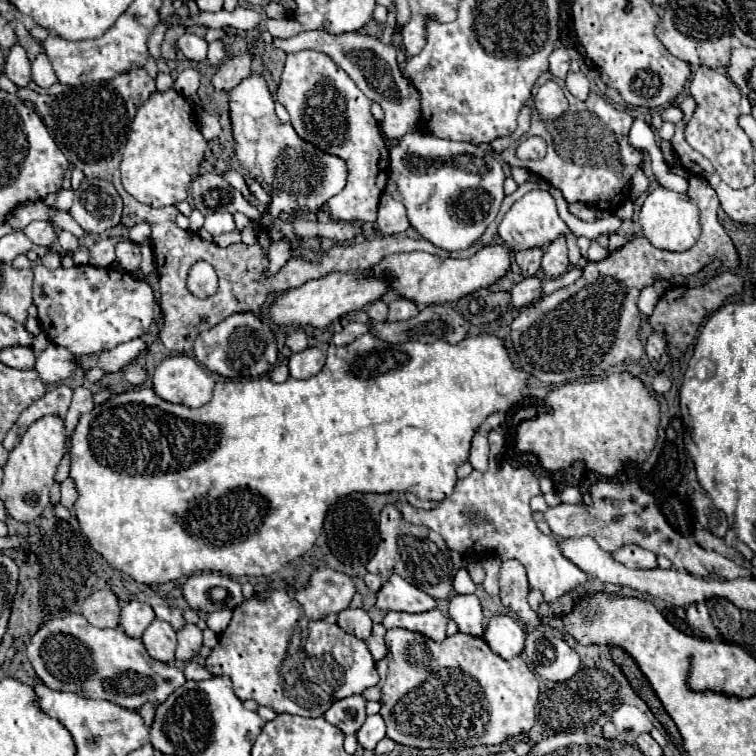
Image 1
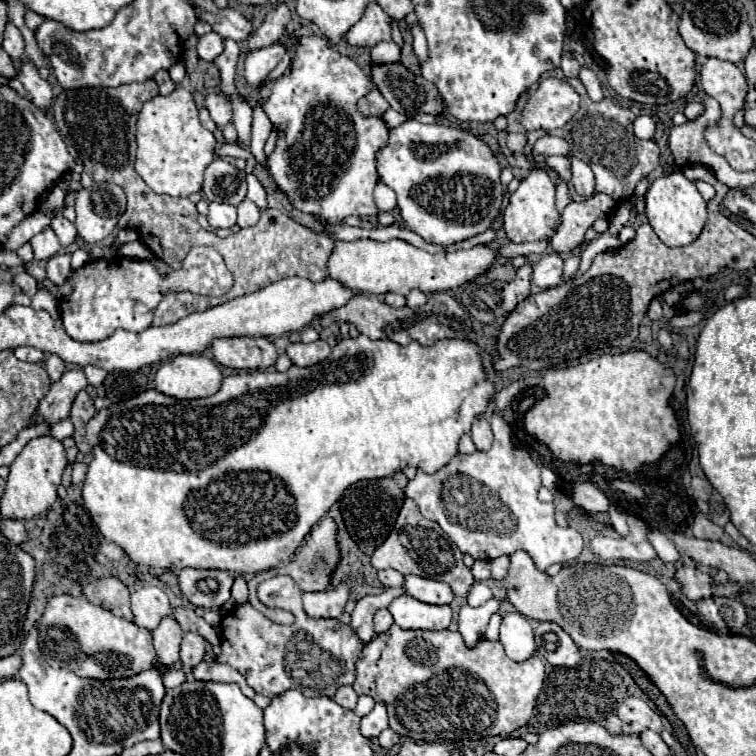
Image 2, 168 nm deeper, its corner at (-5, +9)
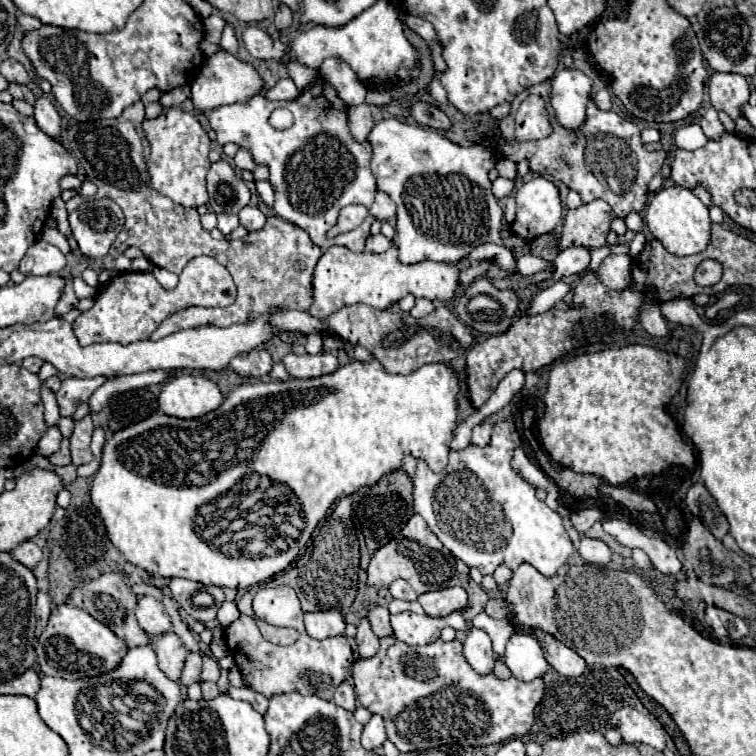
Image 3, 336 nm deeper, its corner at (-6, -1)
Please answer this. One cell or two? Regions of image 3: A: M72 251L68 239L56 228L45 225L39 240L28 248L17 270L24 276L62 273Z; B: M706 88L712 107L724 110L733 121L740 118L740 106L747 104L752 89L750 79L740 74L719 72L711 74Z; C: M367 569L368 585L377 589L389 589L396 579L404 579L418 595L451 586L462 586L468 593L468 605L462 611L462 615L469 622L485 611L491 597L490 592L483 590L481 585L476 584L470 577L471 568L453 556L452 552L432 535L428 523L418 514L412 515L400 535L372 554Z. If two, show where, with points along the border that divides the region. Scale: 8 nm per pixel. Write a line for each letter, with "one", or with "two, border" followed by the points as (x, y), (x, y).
A: two, border (39, 239), (41, 238), (52, 243), (68, 256)
B: one
C: one

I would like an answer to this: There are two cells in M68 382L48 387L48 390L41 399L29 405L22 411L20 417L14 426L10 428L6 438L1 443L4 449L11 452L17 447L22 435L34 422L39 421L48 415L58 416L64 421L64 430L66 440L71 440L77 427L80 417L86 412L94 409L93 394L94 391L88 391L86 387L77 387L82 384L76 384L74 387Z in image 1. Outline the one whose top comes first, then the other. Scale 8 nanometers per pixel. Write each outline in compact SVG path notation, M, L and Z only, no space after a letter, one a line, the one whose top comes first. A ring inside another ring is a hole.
M66 382L48 387L46 394L41 399L22 411L14 426L8 431L6 438L3 439L3 443L1 443L4 449L11 452L14 447L17 447L27 429L43 417L52 415L58 416L62 420L65 419L73 396L73 387L72 385L68 387L68 384L70 383Z
M76 384L73 387L73 396L66 412L66 417L64 421L64 430L66 435L66 440L68 442L71 440L71 436L74 434L75 427L77 427L80 417L86 412L92 411L94 409L93 394L94 391L88 391L86 387L77 387L82 384Z

